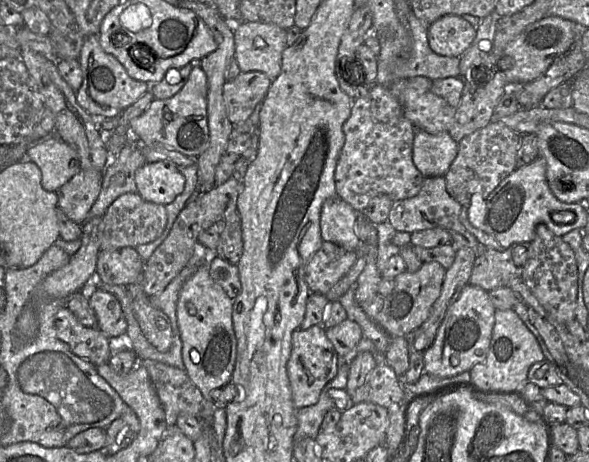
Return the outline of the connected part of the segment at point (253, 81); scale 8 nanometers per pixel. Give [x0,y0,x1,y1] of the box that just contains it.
[223,71,272,125]

